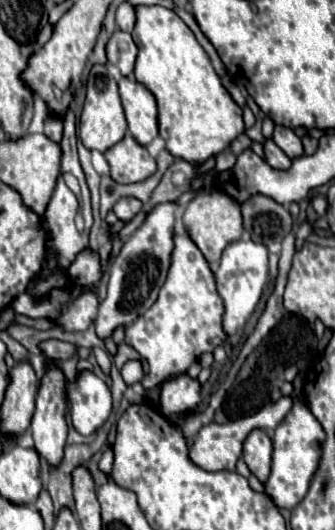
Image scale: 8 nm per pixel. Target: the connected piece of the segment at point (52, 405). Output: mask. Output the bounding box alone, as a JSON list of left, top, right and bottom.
[31,365,67,465]

